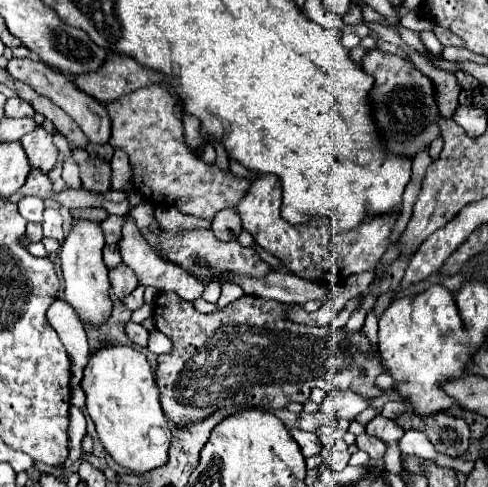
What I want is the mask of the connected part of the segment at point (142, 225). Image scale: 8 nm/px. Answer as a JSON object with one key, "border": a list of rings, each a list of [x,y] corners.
{"border":[[[142,203],[138,207],[132,209],[132,217],[138,221],[138,229],[144,233],[144,229],[148,229],[150,225],[150,217],[154,215],[154,205],[152,203]]]}

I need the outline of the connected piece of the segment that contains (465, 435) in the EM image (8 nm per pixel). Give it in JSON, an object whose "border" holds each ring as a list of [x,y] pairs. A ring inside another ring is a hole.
{"border":[[[400,413],[394,419],[404,431],[418,429],[424,431],[438,453],[444,453],[452,459],[462,457],[470,445],[470,429],[464,419],[452,417],[448,413],[436,413],[428,417],[416,417],[412,413]]]}

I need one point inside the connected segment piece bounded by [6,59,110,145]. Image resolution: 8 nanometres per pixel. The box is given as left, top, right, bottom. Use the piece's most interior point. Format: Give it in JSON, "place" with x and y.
{"place":[89,114]}

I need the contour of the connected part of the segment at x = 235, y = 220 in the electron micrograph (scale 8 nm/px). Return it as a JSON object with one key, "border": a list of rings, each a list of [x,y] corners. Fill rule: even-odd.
{"border":[[[220,209],[212,219],[212,231],[220,241],[234,241],[242,231],[236,209]]]}

